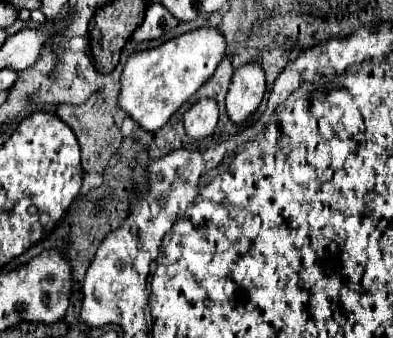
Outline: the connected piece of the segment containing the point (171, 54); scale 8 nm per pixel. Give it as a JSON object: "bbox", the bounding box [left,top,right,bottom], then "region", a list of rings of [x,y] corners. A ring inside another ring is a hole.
{"bbox":[116,28,224,130],"region":[[[198,28],[176,36],[156,48],[136,50],[128,56],[116,106],[124,110],[140,128],[158,130],[170,116],[198,92],[198,88],[214,74],[224,56],[224,36],[218,28]]]}

